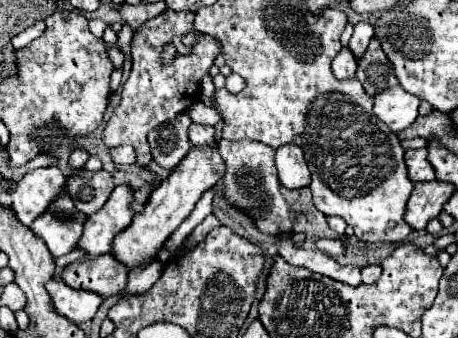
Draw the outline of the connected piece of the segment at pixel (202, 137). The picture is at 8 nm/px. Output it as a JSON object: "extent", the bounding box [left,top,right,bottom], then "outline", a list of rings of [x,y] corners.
{"extent":[188,123,216,147],"outline":[[[196,123],[190,125],[188,137],[190,137],[192,145],[196,145],[196,147],[204,147],[204,145],[212,147],[212,141],[216,141],[214,127],[210,127],[210,125],[196,125]]]}

